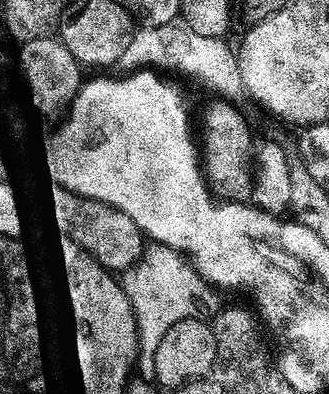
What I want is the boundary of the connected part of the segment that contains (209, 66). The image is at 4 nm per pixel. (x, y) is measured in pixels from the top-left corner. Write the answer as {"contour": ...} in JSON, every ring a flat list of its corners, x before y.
{"contour":[[178,16,161,26,140,27,132,36,129,46,122,52,117,64,125,72,167,70,189,78,199,78,209,87,219,91,216,93,225,94,227,90,240,89,243,81,238,53,227,42,222,37,197,31,190,21]]}

